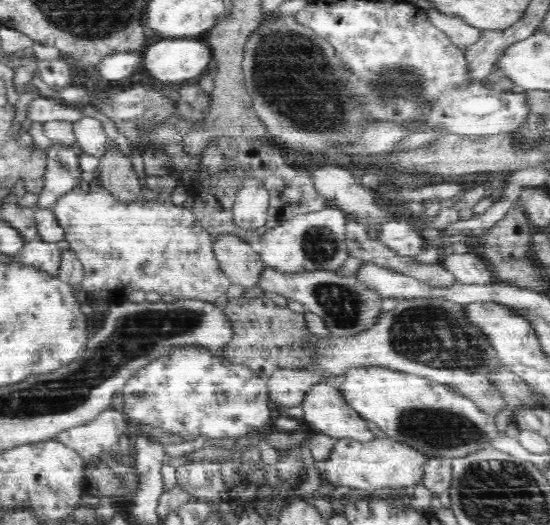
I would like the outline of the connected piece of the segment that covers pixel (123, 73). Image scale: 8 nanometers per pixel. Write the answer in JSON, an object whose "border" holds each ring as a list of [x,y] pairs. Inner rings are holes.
{"border":[[[118,52],[106,56],[96,67],[97,78],[100,80],[122,80],[134,74],[143,64],[142,52]]]}

